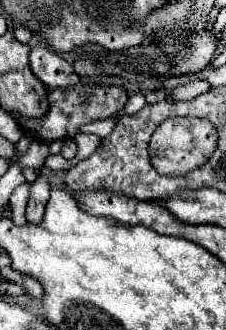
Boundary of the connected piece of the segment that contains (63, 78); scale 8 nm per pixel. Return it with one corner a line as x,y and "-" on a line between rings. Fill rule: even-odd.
35,46
31,48
31,70
33,74
51,88
69,88
75,86
79,82
79,76
75,74
73,66
63,60
61,56
57,56
55,52
51,52
45,46

